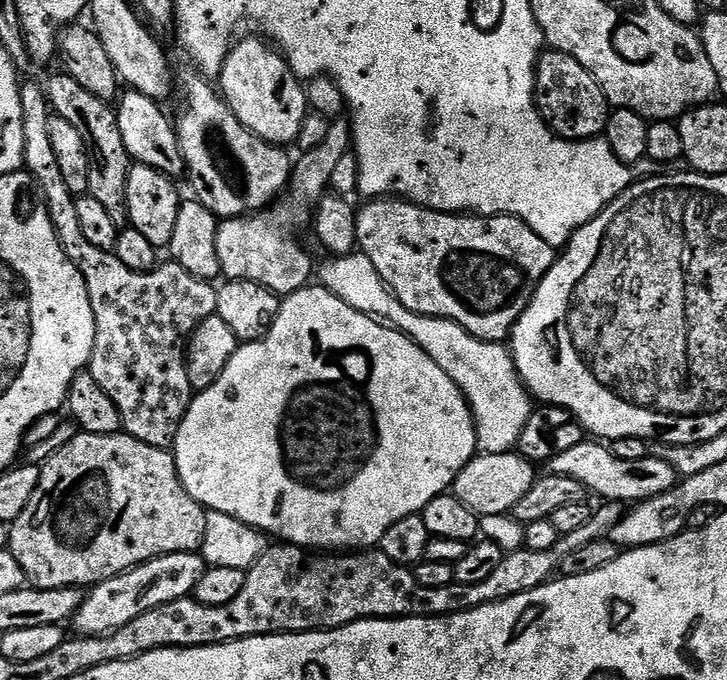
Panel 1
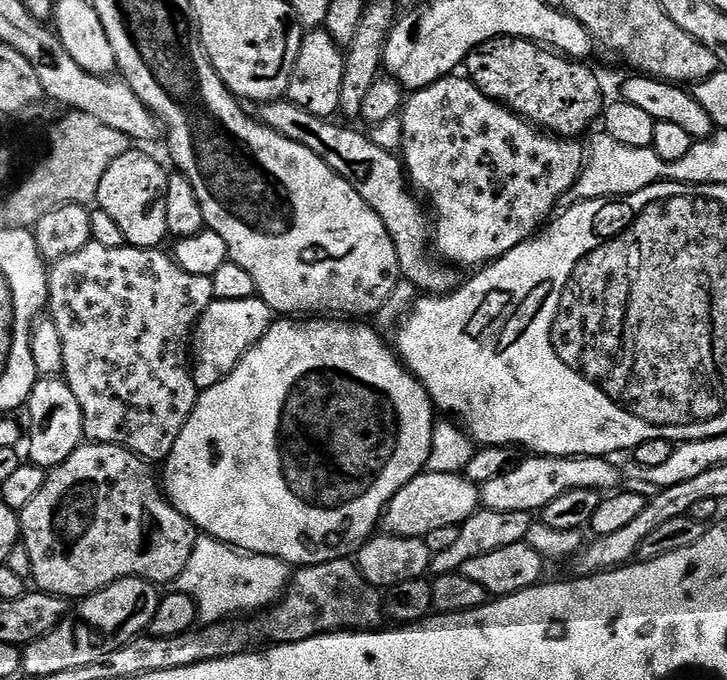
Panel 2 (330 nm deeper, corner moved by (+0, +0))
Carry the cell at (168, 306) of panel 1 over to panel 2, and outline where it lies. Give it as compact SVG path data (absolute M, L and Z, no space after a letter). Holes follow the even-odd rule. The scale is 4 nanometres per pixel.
M95 242L82 246L78 254L70 254L66 258L55 261L48 268L48 302L47 311L54 326L58 326L58 335L62 338L62 354L64 355L63 379L67 380L70 390L74 390L74 398L82 408L84 415L84 440L94 444L116 444L119 448L126 448L134 455L145 461L163 461L168 455L169 445L175 440L180 427L188 420L188 416L196 408L198 389L192 380L190 367L190 340L200 315L212 305L214 286L211 276L190 274L176 265L175 259L168 256L164 250L155 248L107 248L98 246Z

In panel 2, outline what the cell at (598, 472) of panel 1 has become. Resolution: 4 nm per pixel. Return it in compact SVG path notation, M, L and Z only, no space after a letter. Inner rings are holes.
M532 454L515 466L507 469L502 474L490 478L479 485L480 503L490 510L518 510L519 512L539 513L558 494L570 490L594 490L601 494L615 489L622 472L615 468L611 459L602 456L546 456ZM520 464L520 465L519 465ZM616 484L616 485L615 485ZM608 488L608 489L607 489Z

